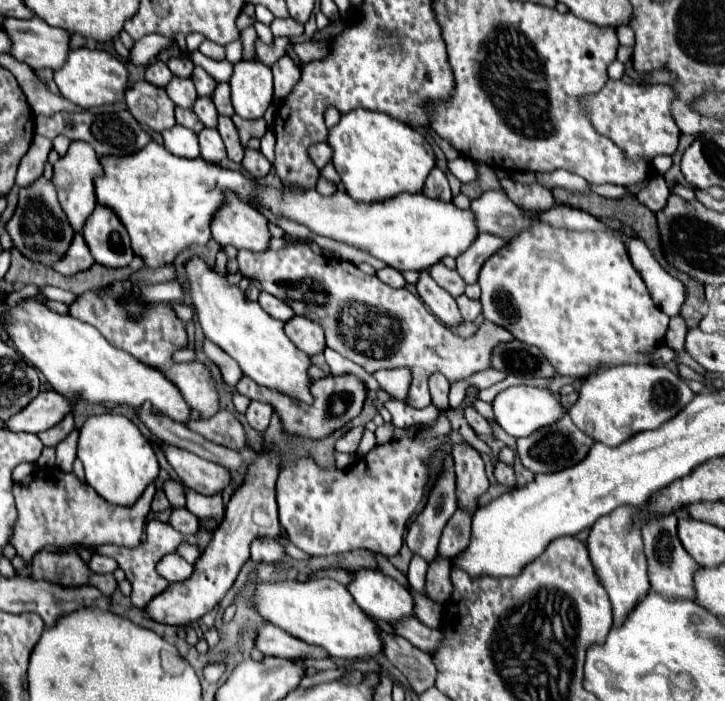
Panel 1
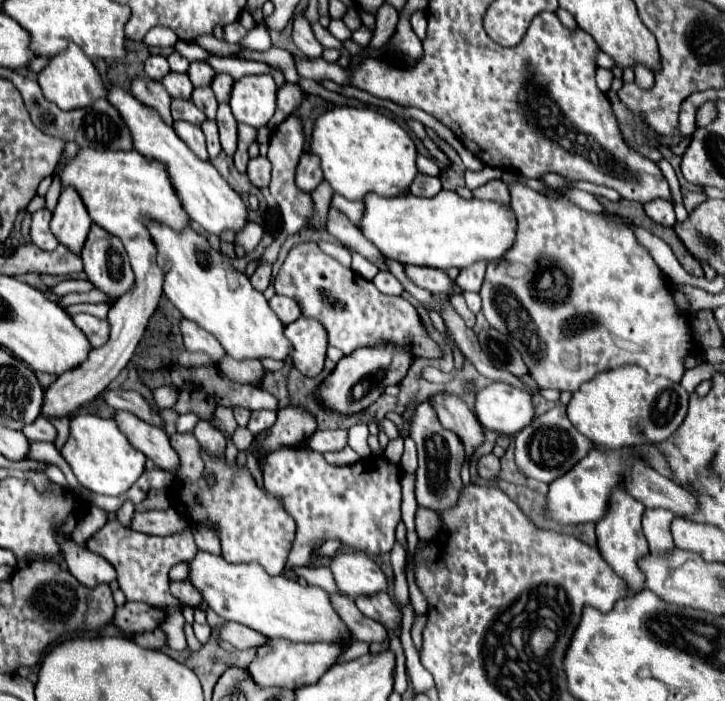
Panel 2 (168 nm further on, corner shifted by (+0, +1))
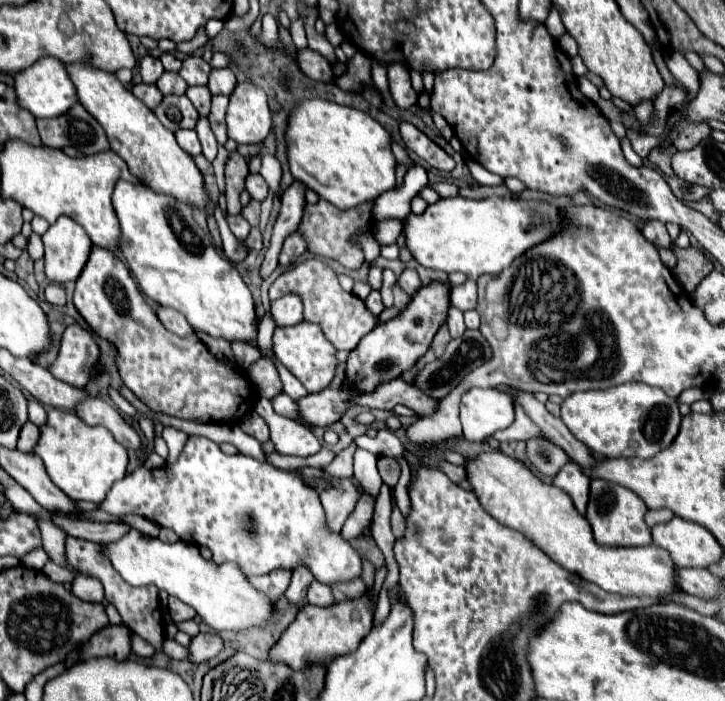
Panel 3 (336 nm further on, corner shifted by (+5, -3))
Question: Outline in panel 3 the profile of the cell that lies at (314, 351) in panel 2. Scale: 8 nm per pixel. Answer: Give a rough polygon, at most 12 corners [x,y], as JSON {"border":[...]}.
{"border":[[309,321],[277,327],[273,351],[309,393],[335,377],[337,349]]}

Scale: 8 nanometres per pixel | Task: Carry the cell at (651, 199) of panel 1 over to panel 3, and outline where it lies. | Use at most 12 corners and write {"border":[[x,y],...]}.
{"border":[[649,221],[643,227],[649,243],[671,249],[673,241],[661,221]]}

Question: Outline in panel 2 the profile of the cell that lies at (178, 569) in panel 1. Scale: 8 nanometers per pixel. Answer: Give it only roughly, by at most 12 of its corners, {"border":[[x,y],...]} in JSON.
{"border":[[190,579],[170,581],[170,593],[178,601],[198,605],[202,595]]}

